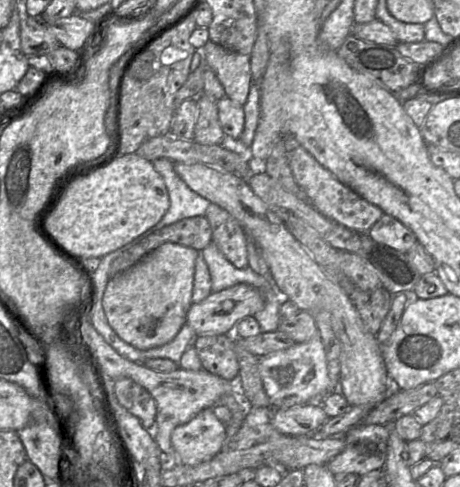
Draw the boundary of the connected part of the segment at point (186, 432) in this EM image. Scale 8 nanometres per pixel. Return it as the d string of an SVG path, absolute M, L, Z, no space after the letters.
M213 408L200 411L189 422L174 428L171 445L179 464L198 465L213 458L227 443L226 425L214 413Z

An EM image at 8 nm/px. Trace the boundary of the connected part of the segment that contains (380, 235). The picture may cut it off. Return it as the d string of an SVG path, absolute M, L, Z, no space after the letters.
M384 213L368 234L375 241L408 252L418 242L415 233L392 215Z

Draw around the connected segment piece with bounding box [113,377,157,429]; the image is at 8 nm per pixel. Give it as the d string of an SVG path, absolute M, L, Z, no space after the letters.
M127 377L115 379L113 388L119 404L136 416L145 429L151 428L157 415L157 405L153 396Z

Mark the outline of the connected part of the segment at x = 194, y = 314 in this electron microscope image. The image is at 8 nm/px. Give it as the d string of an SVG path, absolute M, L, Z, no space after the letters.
M240 283L219 292L212 292L203 301L193 303L186 317L197 336L206 334L233 334L237 323L245 317L253 316L264 308L265 299L255 287Z

